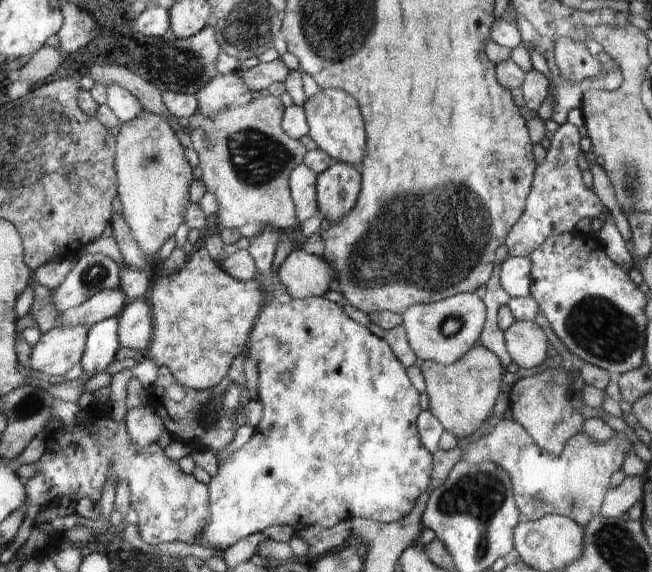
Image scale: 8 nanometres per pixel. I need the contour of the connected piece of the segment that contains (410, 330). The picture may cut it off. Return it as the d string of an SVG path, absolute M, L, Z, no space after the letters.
M475 292L458 293L435 303L410 305L403 314L403 325L408 342L418 358L451 365L478 344L486 317L486 305Z

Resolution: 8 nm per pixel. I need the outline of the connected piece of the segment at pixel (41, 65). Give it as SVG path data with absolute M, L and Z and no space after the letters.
M42 46L38 52L26 59L24 66L19 69L16 76L28 80L30 84L46 80L63 64L62 58L64 56L60 48Z

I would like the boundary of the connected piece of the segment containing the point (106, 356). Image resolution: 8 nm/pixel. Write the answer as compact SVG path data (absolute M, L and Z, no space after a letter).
M110 316L88 328L86 348L80 360L82 375L86 376L86 379L104 373L104 370L116 359L116 352L120 348L117 331L118 316Z

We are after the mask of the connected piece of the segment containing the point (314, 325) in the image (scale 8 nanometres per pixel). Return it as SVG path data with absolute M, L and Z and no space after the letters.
M284 292L280 296L268 299L260 311L250 331L247 353L257 363L257 398L262 403L263 415L250 440L219 465L217 475L211 478L210 484L207 484L210 517L203 532L203 540L198 543L204 547L224 550L244 536L262 532L269 526L291 526L298 532L303 528L313 526L330 528L340 521L354 517L364 517L383 523L402 520L402 517L414 508L417 498L422 493L426 493L430 486L433 456L422 445L416 428L417 416L422 411L419 392L412 386L407 369L396 358L384 338L378 338L368 330L368 327L350 319L343 311L343 307L339 307L325 297L295 299Z

